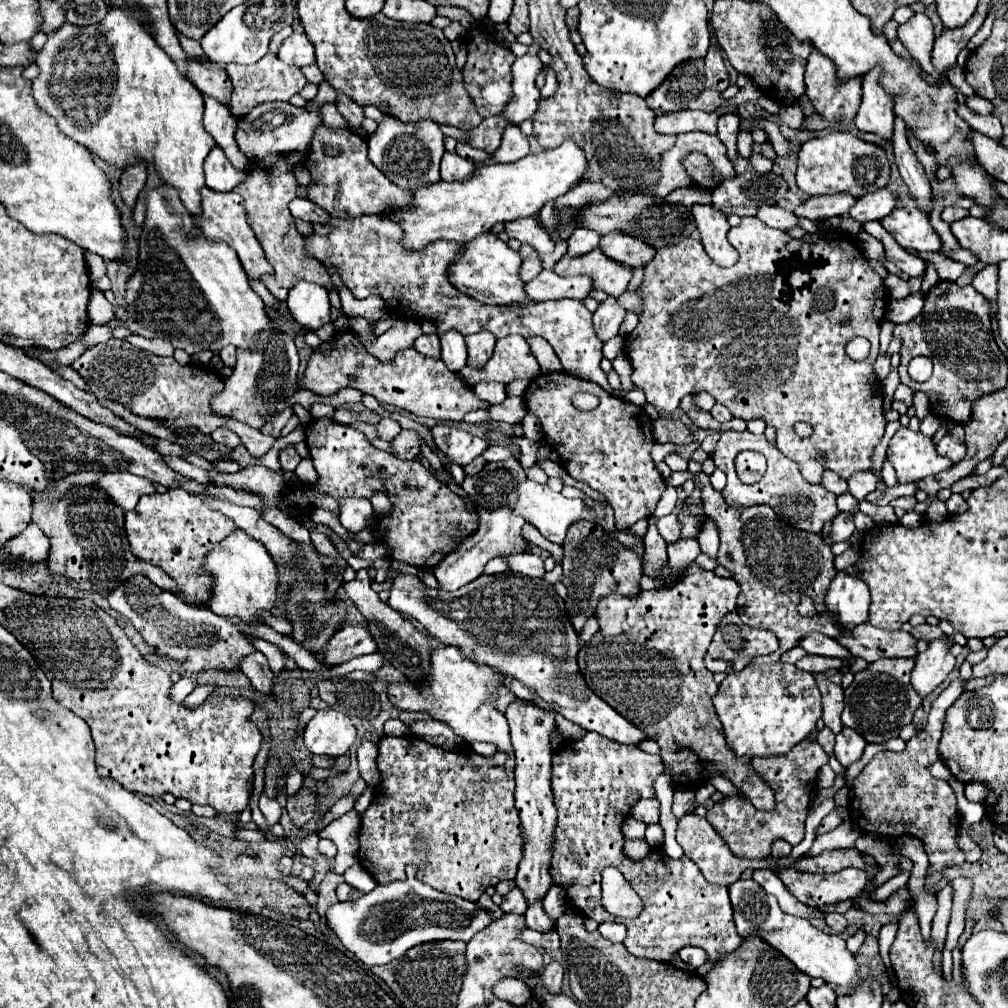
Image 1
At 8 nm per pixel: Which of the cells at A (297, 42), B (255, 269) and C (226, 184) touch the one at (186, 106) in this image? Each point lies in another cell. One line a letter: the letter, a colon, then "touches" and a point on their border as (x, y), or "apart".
A: apart
B: touches (200, 201)
C: touches (203, 164)

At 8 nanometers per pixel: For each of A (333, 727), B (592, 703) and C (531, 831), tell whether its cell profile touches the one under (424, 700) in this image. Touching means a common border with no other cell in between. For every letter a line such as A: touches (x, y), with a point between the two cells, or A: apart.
A: apart
B: touches (479, 663)
C: touches (509, 736)

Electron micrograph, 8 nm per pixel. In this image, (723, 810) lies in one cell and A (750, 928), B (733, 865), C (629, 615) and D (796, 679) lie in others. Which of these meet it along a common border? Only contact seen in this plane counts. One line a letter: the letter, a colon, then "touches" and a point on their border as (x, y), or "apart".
A: apart
B: touches (727, 844)
C: touches (767, 784)
D: touches (780, 755)

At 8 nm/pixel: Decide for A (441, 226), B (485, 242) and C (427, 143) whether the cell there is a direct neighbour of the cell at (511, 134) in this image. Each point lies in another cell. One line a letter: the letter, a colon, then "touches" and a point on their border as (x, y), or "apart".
A: touches (514, 160)
B: apart
C: apart

